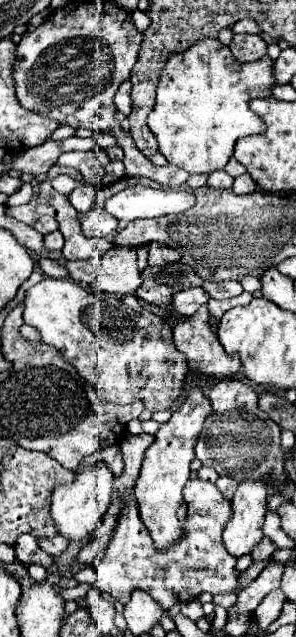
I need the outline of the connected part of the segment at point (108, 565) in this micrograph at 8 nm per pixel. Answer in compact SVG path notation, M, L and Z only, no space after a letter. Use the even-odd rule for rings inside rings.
M199 478L189 479L183 489L184 500L187 504L187 518L183 526L183 536L171 544L171 548L159 552L143 526L139 518L139 506L133 494L123 498L121 502L121 512L117 514L117 528L107 544L107 550L95 560L93 568L97 570L97 588L101 592L111 592L115 600L123 598L123 604L127 604L127 590L141 588L149 596L153 596L163 608L171 608L177 602L189 602L197 598L203 592L209 594L223 594L223 592L233 592L239 586L239 572L235 570L237 558L231 556L223 544L223 528L227 526L227 520L231 520L231 502L225 500L225 496L217 490L215 484L203 482Z

